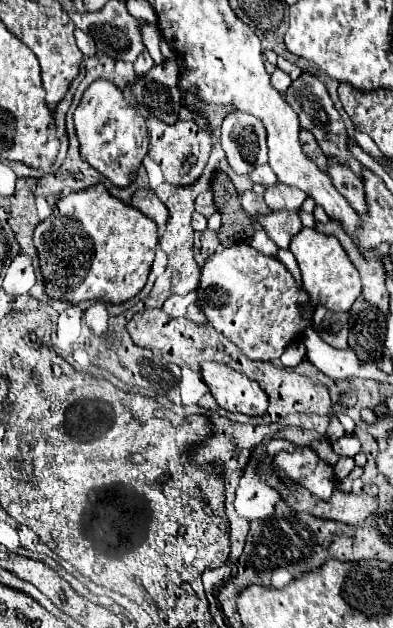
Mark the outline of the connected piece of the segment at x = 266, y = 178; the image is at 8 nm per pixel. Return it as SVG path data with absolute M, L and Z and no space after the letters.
M268 164L256 168L256 170L250 174L250 180L252 180L254 184L264 186L264 188L270 188L270 186L276 186L276 184L278 184L278 178L276 178L276 174L268 168Z

